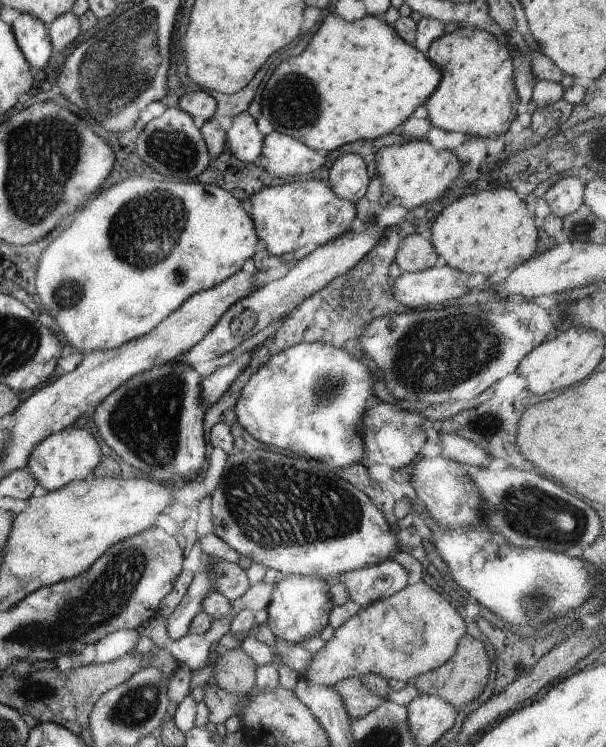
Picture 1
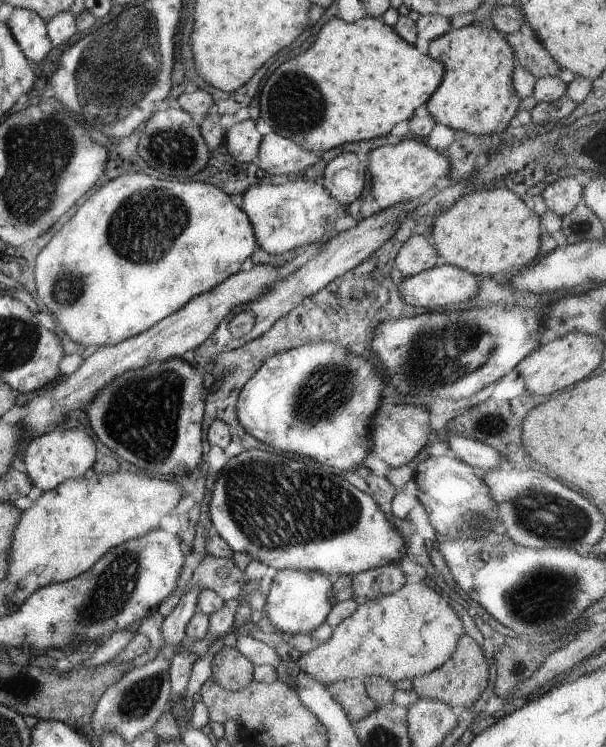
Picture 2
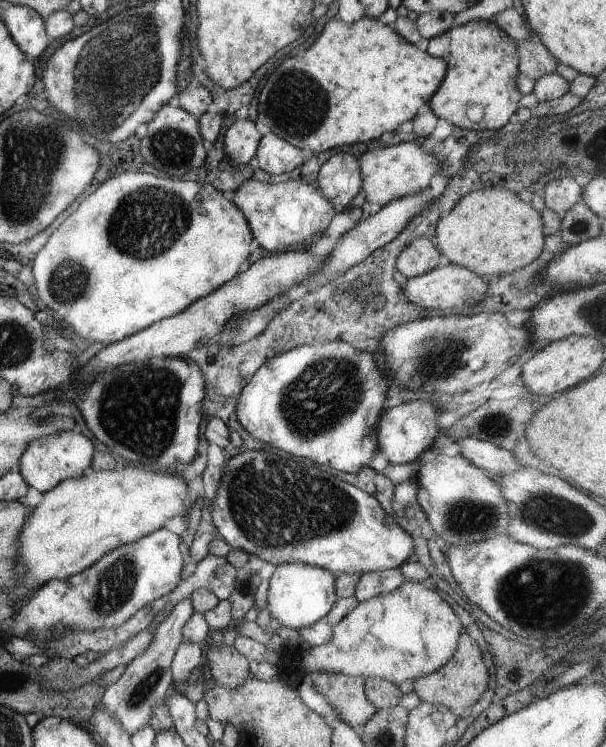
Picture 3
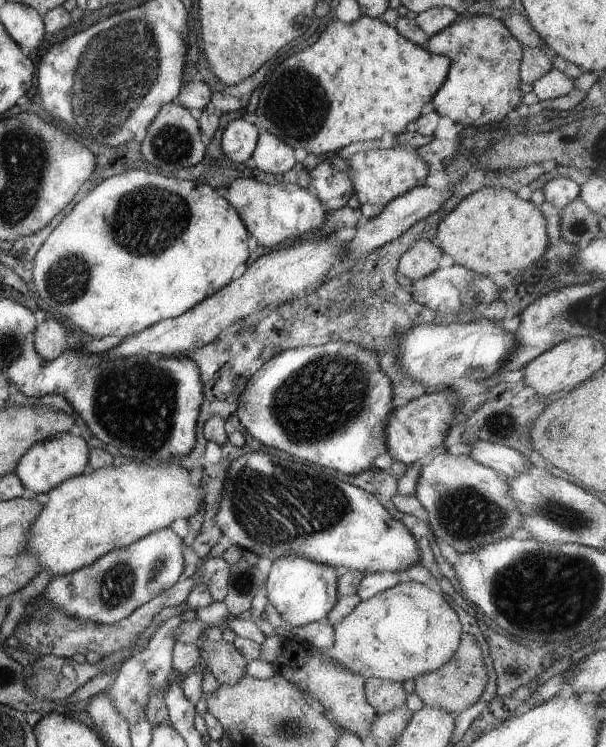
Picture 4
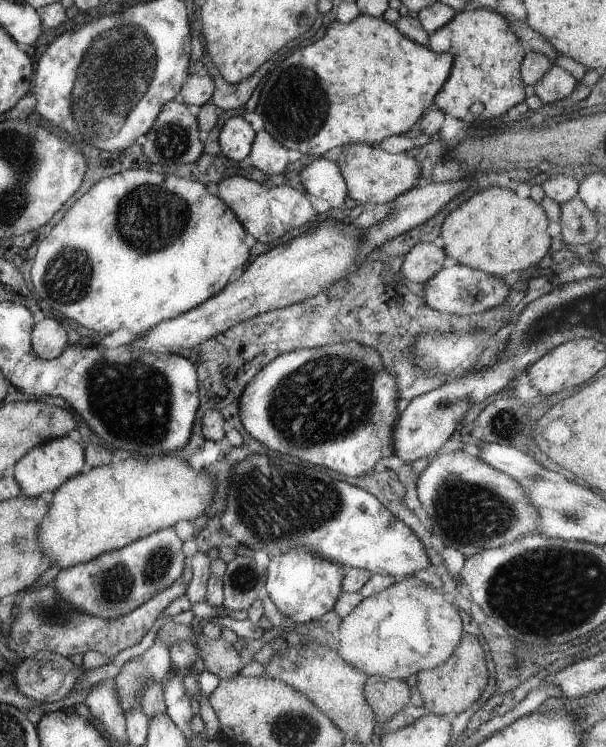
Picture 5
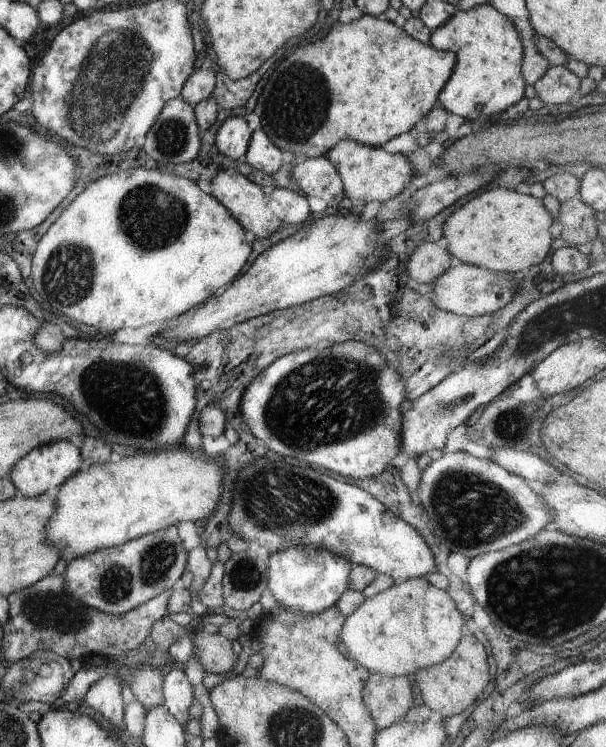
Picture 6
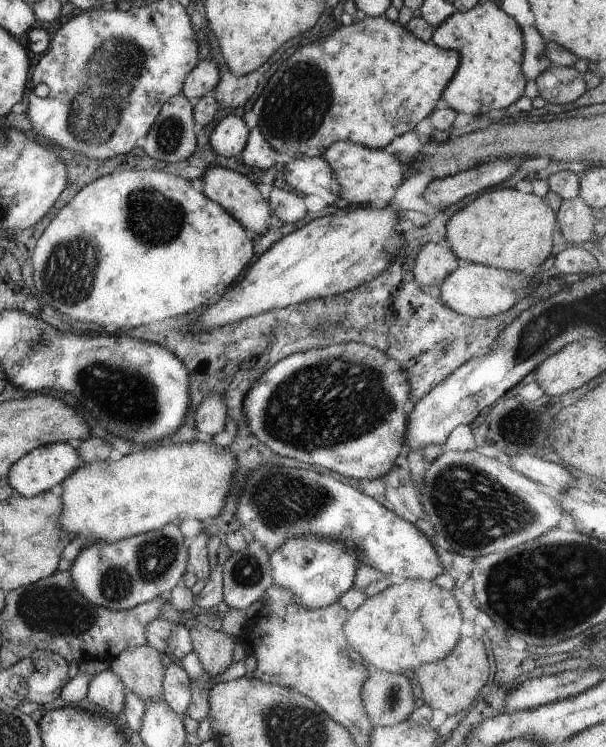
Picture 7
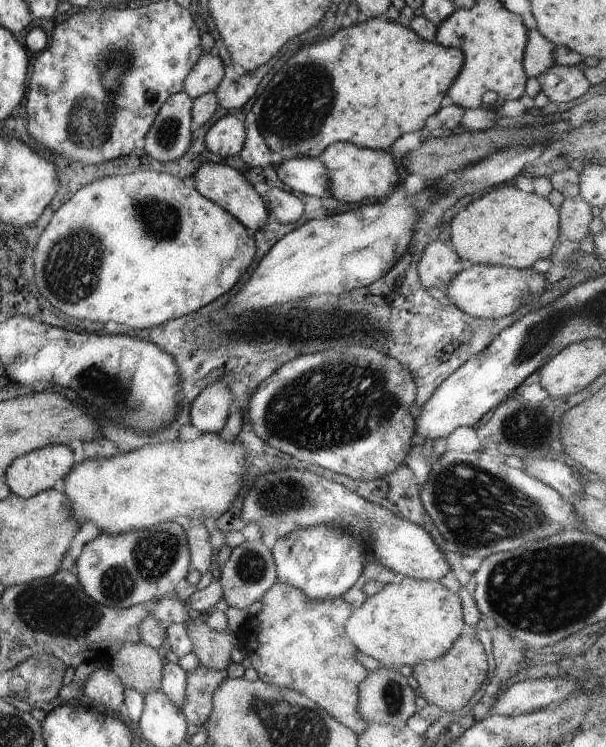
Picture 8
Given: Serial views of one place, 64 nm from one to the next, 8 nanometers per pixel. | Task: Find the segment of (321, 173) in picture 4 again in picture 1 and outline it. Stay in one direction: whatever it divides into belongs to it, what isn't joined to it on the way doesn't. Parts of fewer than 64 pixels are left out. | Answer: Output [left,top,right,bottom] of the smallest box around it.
[327,153,371,203]

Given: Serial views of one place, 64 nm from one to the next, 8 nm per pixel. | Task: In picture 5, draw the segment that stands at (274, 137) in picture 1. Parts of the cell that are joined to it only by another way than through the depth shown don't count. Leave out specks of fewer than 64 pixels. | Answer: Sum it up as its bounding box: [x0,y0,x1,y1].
[246,130,290,175]

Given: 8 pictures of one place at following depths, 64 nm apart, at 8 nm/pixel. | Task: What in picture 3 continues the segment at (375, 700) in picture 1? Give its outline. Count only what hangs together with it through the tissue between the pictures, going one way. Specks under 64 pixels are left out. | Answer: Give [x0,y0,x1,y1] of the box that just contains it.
[309,674,376,731]

